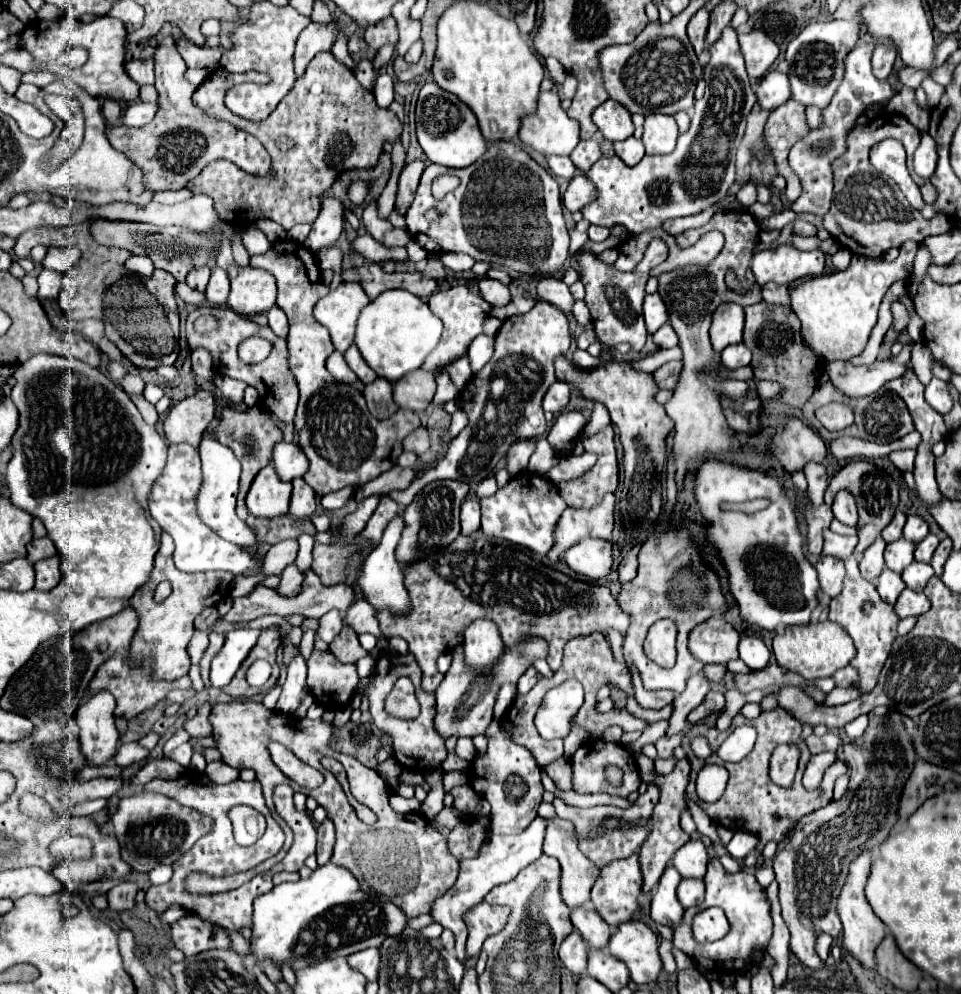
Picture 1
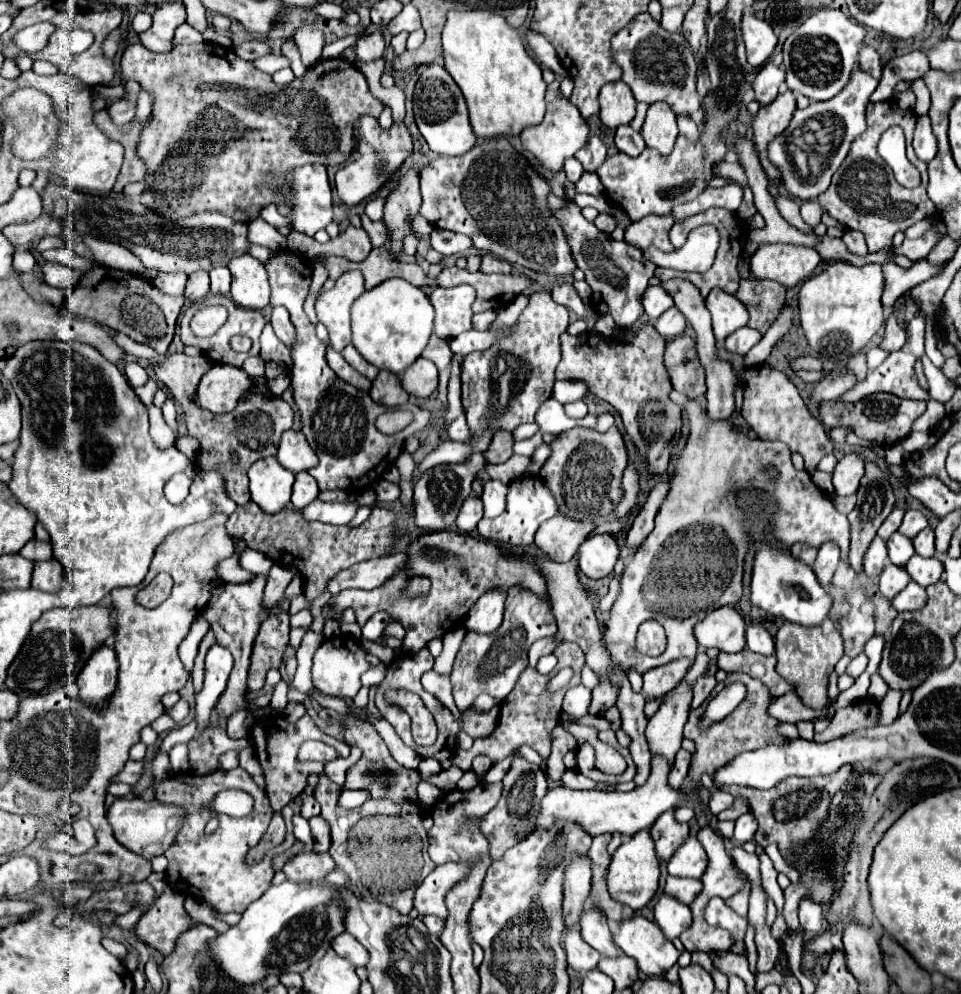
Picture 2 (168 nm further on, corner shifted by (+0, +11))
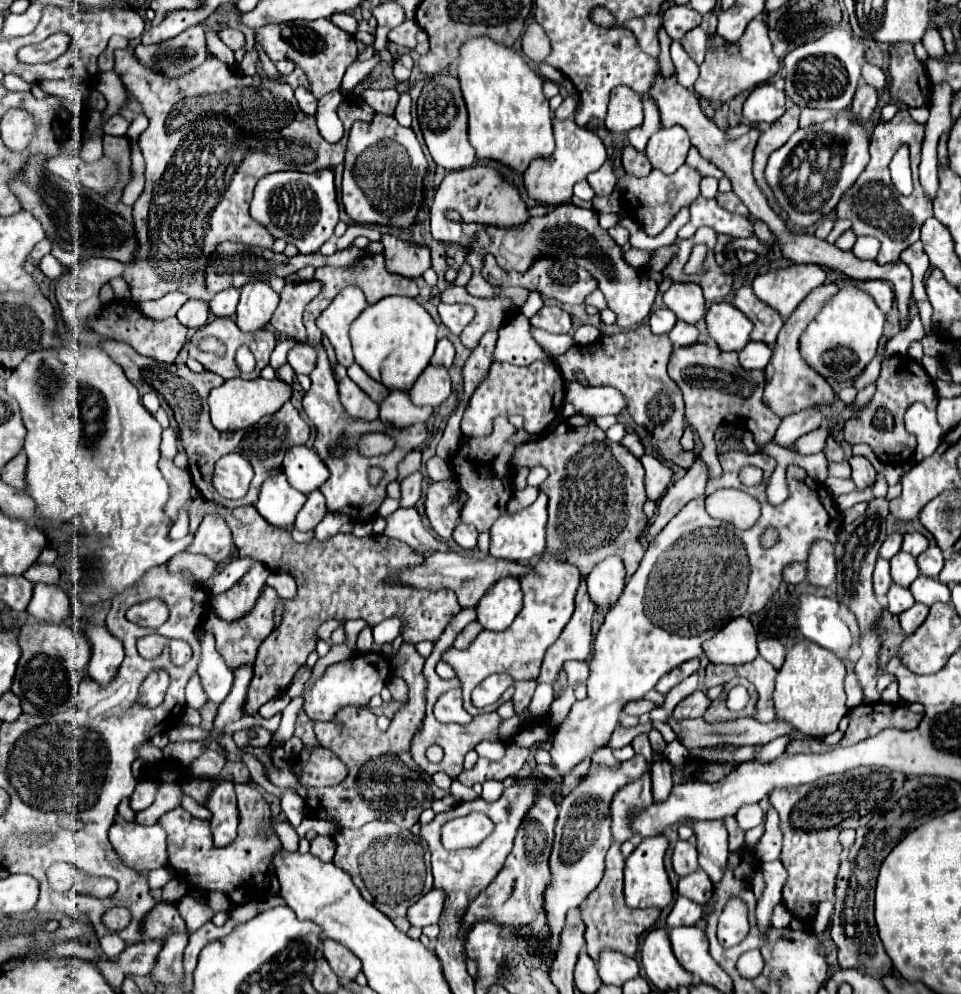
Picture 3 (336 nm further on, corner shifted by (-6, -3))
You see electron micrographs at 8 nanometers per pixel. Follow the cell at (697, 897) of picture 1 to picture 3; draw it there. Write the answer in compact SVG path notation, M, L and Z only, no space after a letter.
M678 897L666 919L666 929L690 927L690 925L696 925L700 919L702 919L702 907L698 903L692 903L690 899Z

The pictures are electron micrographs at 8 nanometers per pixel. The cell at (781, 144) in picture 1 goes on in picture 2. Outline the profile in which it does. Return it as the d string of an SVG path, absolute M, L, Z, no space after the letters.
M786 89L776 97L776 101L760 107L760 111L754 117L754 123L752 123L754 143L758 147L758 157L768 179L776 181L782 177L780 169L768 159L768 143L774 141L790 125L794 111L796 111L796 99L792 91Z

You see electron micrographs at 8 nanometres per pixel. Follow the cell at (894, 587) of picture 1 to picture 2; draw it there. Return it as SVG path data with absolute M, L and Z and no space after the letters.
M888 563L880 573L880 591L884 597L892 599L896 597L896 593L900 593L908 585L908 581L910 581L910 575L906 573L904 567Z

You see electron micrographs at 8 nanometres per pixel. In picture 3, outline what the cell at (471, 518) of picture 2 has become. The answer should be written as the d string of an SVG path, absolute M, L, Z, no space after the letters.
M458 523L454 533L452 533L452 539L456 541L456 545L460 545L462 549L474 549L476 547L476 539L478 539L478 531L476 527L470 527L466 523Z

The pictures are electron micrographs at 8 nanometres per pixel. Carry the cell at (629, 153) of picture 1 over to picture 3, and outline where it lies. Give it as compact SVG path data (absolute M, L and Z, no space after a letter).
M628 145L622 153L622 165L628 175L634 177L646 177L652 171L652 165L644 153L638 153L632 145Z

